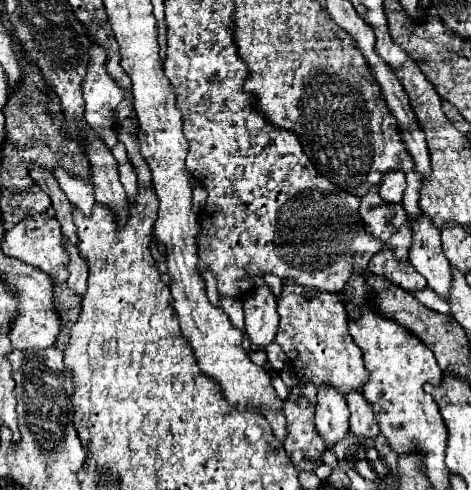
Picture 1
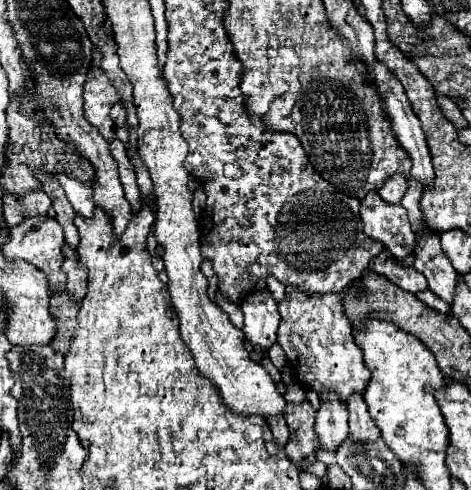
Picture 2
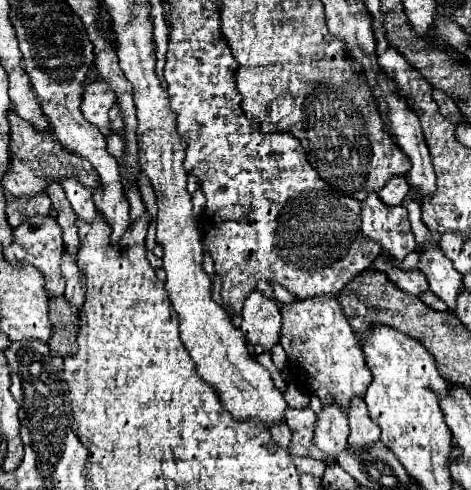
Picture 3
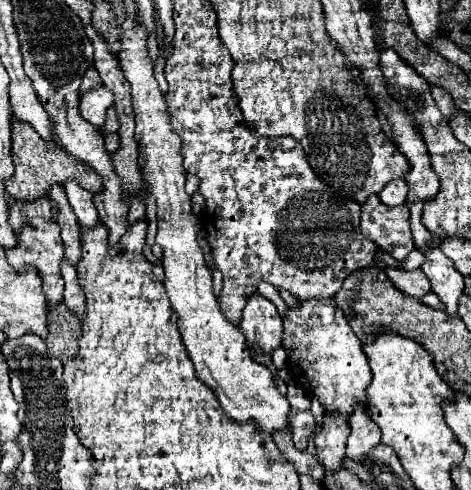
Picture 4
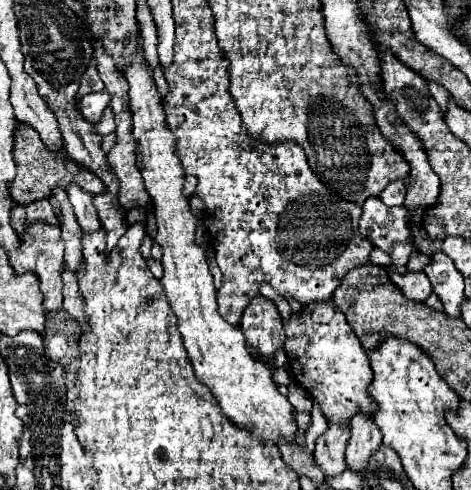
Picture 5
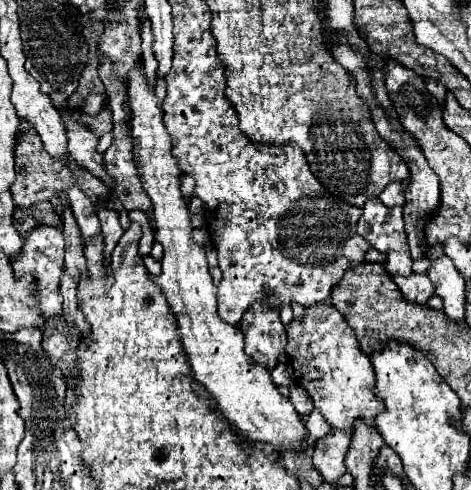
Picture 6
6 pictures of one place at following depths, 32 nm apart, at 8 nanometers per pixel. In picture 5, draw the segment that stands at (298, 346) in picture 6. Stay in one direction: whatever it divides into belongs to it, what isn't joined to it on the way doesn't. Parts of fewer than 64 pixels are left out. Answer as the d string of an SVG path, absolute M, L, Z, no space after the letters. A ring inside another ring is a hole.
M316 302L304 306L302 314L292 314L284 324L288 368L294 380L308 390L314 402L320 406L326 420L334 426L350 426L352 416L362 414L372 418L378 404L368 394L374 372L370 368L368 354L362 350L354 330L348 326L344 314L328 302Z

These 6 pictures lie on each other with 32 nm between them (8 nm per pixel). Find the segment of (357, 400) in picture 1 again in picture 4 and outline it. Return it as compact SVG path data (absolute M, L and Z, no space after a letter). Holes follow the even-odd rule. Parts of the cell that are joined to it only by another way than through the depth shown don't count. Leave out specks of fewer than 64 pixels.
M356 404L354 412L348 420L350 424L350 438L348 438L348 446L346 446L346 456L354 462L364 462L364 458L368 456L370 450L374 450L380 440L380 428L376 428L376 424L372 424L370 416L366 414L364 406Z

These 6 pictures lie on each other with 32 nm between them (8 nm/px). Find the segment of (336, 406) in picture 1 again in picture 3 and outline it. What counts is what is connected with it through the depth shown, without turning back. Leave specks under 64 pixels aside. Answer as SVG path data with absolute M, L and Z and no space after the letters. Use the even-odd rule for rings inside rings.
M324 406L314 432L314 444L326 454L326 464L336 464L338 454L346 448L346 438L350 434L348 416L340 408Z

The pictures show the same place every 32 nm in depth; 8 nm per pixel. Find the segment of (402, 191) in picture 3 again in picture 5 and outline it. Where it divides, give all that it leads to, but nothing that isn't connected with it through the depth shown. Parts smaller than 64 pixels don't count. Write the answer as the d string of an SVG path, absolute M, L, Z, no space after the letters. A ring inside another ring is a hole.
M396 180L392 184L388 184L388 188L384 188L384 192L380 194L380 200L386 206L402 206L404 204L404 194L406 194L406 186L402 180Z

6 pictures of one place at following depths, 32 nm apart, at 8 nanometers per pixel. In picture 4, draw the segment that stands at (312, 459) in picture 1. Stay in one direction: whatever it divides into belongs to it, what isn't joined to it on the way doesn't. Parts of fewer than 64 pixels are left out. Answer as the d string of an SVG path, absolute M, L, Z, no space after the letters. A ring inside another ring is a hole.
M292 410L292 440L298 450L306 450L308 436L314 430L314 416L310 410Z

